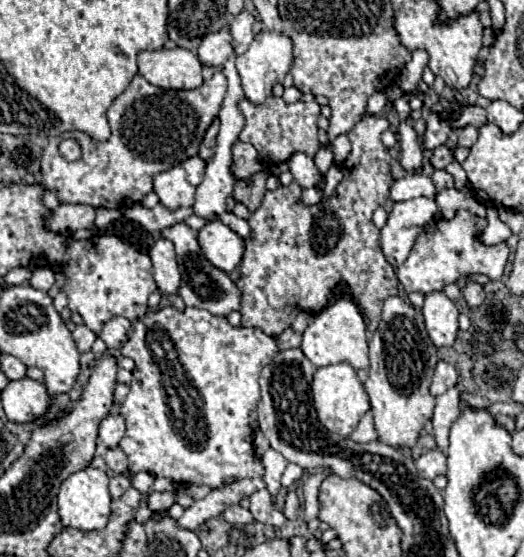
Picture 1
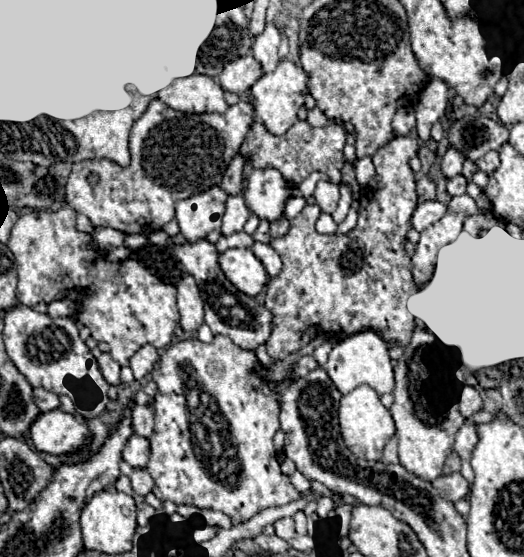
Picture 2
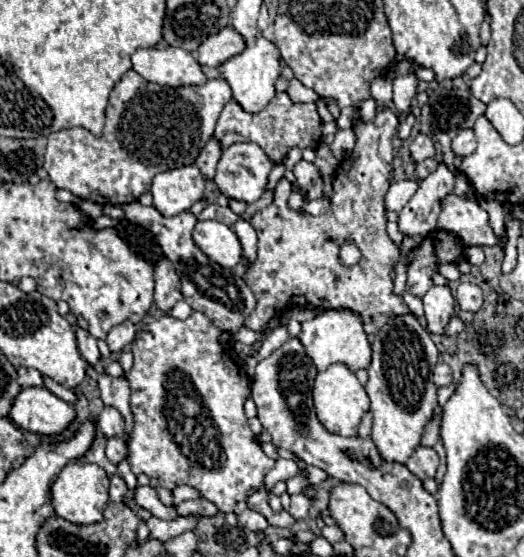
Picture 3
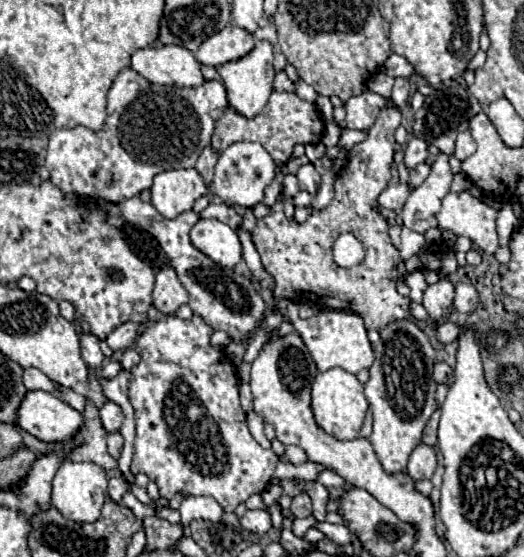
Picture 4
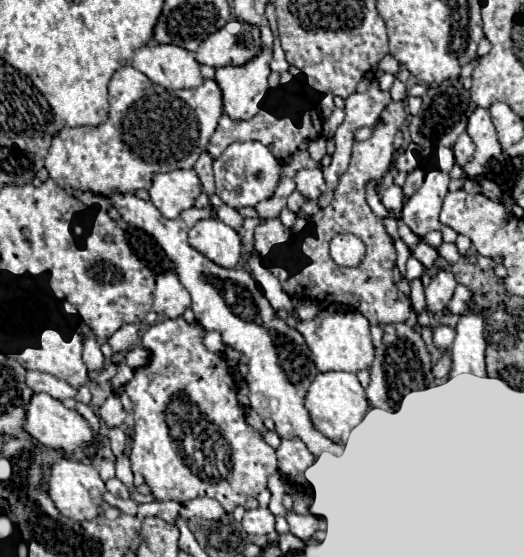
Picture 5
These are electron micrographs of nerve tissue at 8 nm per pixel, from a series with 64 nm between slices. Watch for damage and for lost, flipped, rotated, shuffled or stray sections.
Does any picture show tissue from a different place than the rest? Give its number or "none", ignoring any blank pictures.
none

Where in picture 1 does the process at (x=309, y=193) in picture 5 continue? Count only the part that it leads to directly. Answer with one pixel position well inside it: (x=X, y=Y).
(x=303, y=168)

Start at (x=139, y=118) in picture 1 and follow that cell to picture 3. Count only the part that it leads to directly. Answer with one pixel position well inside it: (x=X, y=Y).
(x=149, y=130)

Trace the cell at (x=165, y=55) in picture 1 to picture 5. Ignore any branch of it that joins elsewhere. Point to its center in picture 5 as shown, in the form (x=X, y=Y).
(x=171, y=67)

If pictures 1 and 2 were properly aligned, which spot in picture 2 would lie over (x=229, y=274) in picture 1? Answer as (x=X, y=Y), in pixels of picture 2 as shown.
(x=253, y=300)

